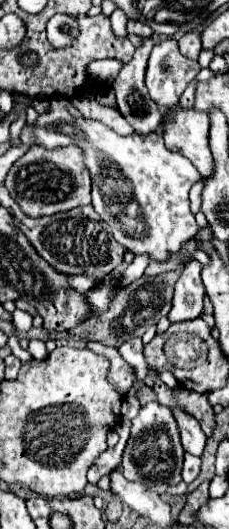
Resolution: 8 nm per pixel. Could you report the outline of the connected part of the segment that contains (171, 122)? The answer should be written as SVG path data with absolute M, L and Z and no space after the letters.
M175 105L175 107L165 109L163 119L165 119L165 123L163 123L165 147L187 157L197 167L201 177L211 175L213 173L213 159L211 159L211 151L209 151L209 117L207 117L207 113L201 113L193 107L185 109L181 105Z

